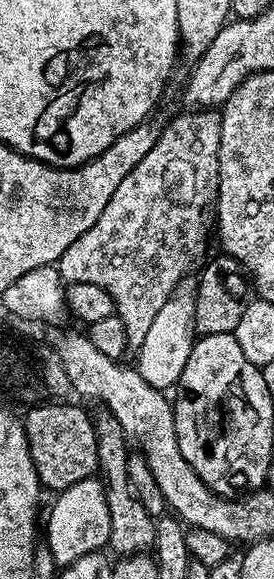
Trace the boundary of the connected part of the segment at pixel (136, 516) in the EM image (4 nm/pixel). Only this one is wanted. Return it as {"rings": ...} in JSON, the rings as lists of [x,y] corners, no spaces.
{"rings":[[[105,408],[99,411],[99,414],[93,415],[93,420],[98,449],[98,470],[104,479],[108,500],[108,516],[110,517],[108,546],[109,549],[114,549],[118,556],[140,554],[149,551],[155,545],[156,518],[148,512],[148,508],[144,508],[144,504],[138,499],[138,493],[134,491],[134,485],[130,483],[128,460],[132,456],[132,450],[128,445],[124,428],[120,428],[120,420],[116,420],[116,416],[112,416]]]}

